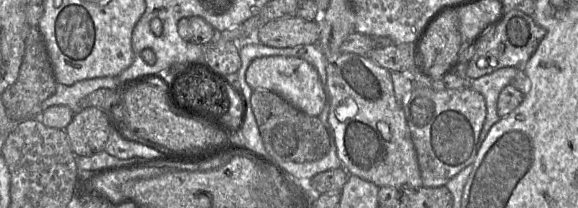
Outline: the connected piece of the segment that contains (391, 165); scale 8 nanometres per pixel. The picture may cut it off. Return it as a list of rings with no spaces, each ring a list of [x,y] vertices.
[[[340,53],[336,60],[327,62],[326,72],[331,98],[329,123],[342,167],[378,187],[423,186],[416,150],[403,108],[394,94],[390,71],[366,55]]]

